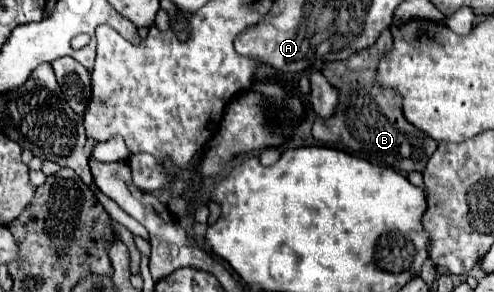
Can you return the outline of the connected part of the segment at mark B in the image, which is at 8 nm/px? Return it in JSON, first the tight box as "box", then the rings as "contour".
{"box":[313,30,437,172],"contour":[[[385,30],[371,48],[355,52],[343,62],[329,62],[323,66],[323,76],[339,90],[339,104],[329,118],[315,118],[313,138],[327,144],[341,144],[359,158],[369,160],[377,166],[387,166],[399,172],[423,172],[437,142],[407,122],[401,110],[401,96],[393,88],[383,88],[377,84],[377,66],[383,54],[391,50],[393,36]]]}

